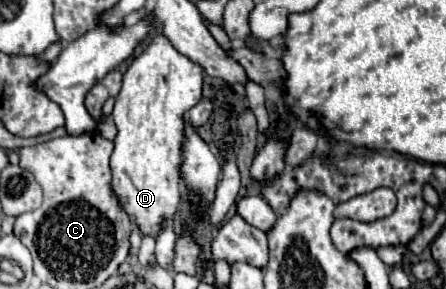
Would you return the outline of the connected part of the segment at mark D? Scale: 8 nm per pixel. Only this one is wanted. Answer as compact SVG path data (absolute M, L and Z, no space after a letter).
M164 34L152 36L152 40L144 46L144 50L138 56L132 58L132 64L124 72L122 90L116 96L112 112L112 118L118 128L110 160L112 188L118 194L118 198L124 202L124 210L130 214L132 222L140 226L142 234L156 236L160 230L160 222L164 218L172 218L172 214L178 208L180 186L182 186L180 162L184 160L182 144L184 144L186 114L192 106L196 106L202 100L202 84L204 84L204 68L198 62L192 62L190 58L180 54Z

